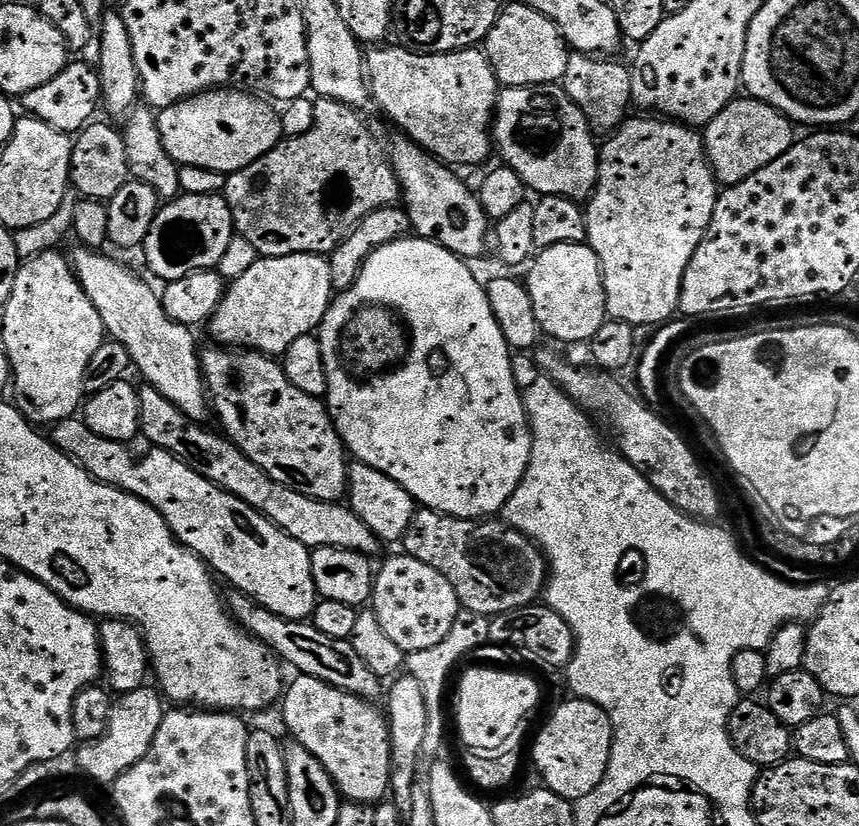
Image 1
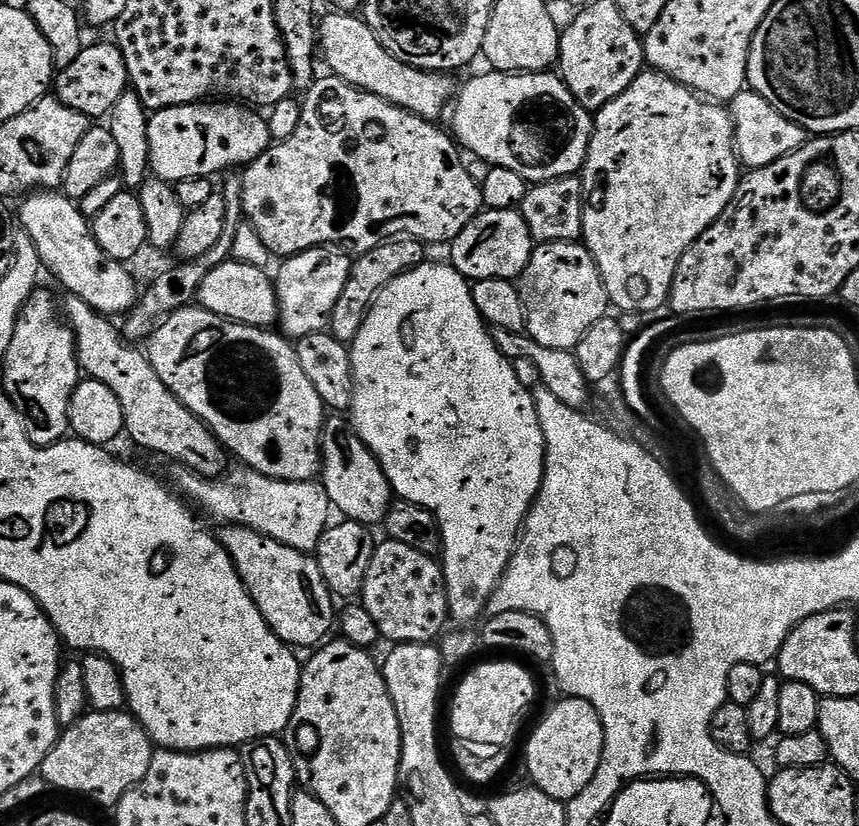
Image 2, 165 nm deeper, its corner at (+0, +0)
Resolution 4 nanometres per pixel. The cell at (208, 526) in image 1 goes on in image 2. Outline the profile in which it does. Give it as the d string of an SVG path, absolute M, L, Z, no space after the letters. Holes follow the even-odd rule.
M243 524L224 527L226 528L219 529L218 532L220 541L224 543L224 548L235 562L238 574L242 578L246 590L254 598L262 618L266 618L266 622L272 627L277 638L296 650L301 650L300 648L312 650L323 645L329 639L328 631L331 628L333 631L338 612L335 607L332 609L334 597L326 586L326 578L322 578L322 570L318 566L315 555L294 550L274 538L255 532L252 528L245 528Z

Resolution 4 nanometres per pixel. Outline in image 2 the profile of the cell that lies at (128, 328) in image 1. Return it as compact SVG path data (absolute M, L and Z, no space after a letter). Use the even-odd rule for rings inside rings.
M40 190L29 195L24 202L20 212L18 208L19 227L30 234L41 265L52 271L53 278L65 288L63 291L69 296L82 298L82 302L94 306L94 310L109 318L115 317L115 312L131 312L138 299L136 280L124 269L127 267L121 261L110 258L110 254L98 246L92 237L89 217L82 215L77 201L56 190Z

